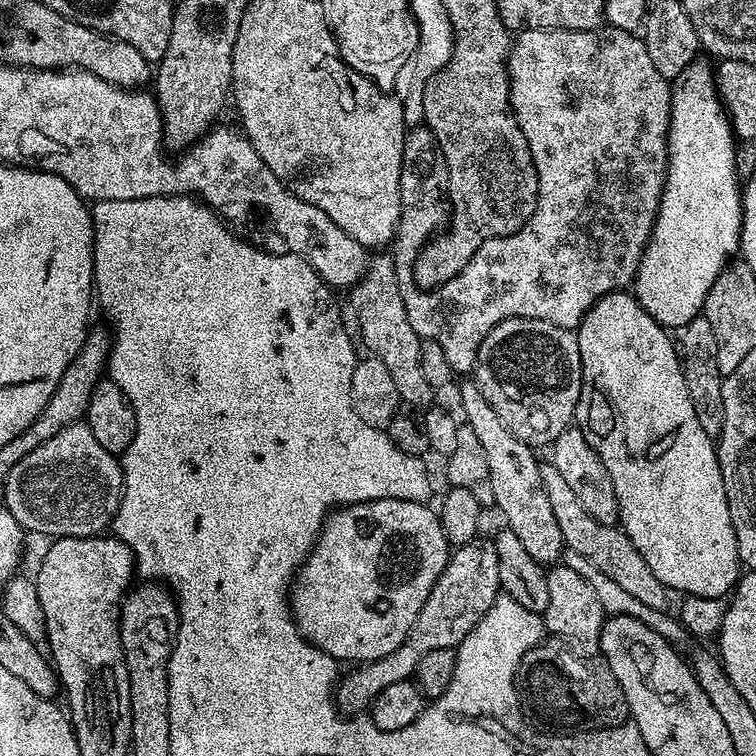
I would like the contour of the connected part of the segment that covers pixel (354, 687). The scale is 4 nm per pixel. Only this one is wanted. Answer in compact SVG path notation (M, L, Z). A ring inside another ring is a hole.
M477 538L468 544L461 544L451 553L446 570L434 582L434 590L430 590L430 598L426 598L426 606L422 606L422 614L408 631L406 642L394 650L394 654L386 654L386 658L378 658L371 662L361 663L353 672L339 677L334 699L344 714L360 714L371 705L376 695L386 686L394 686L394 682L409 679L415 673L418 662L430 650L455 648L478 626L478 622L490 610L490 606L501 595L500 571L498 570L498 550L491 539Z

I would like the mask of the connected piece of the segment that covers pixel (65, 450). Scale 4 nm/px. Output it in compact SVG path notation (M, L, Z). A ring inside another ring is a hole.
M87 422L66 426L54 438L42 442L38 450L30 450L22 462L10 470L6 482L2 485L4 492L3 507L17 519L25 533L37 532L47 538L62 536L94 536L105 531L104 528L116 519L120 505L120 496L124 492L124 475L120 469L117 453L105 450L94 439L94 433Z

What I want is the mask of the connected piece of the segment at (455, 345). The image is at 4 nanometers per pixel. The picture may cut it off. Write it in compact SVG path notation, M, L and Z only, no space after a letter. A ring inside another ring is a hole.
M609 27L608 32L604 31L571 32L565 28L525 28L513 39L512 53L508 55L508 81L510 82L512 112L516 116L518 126L526 136L529 148L534 148L536 152L546 150L546 154L548 154L546 172L537 174L540 200L536 204L532 217L518 231L509 236L494 238L483 243L474 254L474 258L470 258L470 262L466 262L464 269L454 278L450 278L450 282L446 282L441 288L431 290L417 288L416 279L412 276L412 266L416 263L416 256L424 249L424 245L445 227L446 217L450 212L446 162L442 158L440 147L436 145L434 134L426 126L413 127L405 135L402 174L400 175L400 221L396 227L396 239L394 241L398 290L402 290L402 306L406 306L406 318L410 318L410 326L414 326L414 330L420 335L421 340L438 342L438 346L442 346L442 350L446 354L446 362L450 362L453 373L468 374L475 369L478 350L482 346L486 334L490 334L490 330L494 326L498 326L503 320L521 316L531 320L545 320L551 324L575 330L580 327L580 321L584 319L587 312L603 296L627 289L635 281L636 271L640 265L644 248L652 237L656 211L660 208L660 199L664 193L664 182L668 178L668 127L672 117L672 89L669 80L662 78L662 74L658 74L658 70L655 69L654 62L651 61L650 54L646 50L644 41L639 35L623 32L613 27Z

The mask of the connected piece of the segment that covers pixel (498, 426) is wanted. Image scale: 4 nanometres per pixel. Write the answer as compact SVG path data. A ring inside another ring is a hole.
M464 378L460 384L460 408L464 411L463 423L474 430L482 451L486 454L486 466L490 466L490 486L494 490L495 507L504 515L507 531L518 534L518 542L542 565L552 566L565 555L562 530L558 530L558 521L554 519L554 510L550 507L550 498L546 498L546 486L542 486L540 473L541 461L536 460L533 449L522 442L494 414L494 406L482 398L475 379Z

